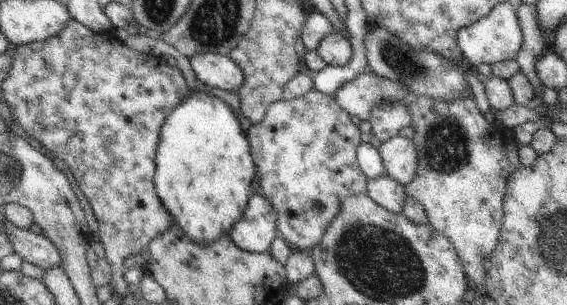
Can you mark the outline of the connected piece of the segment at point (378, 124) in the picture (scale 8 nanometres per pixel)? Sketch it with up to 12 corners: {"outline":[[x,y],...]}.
{"outline":[[406,101],[373,108],[372,132],[382,143],[410,126]]}

